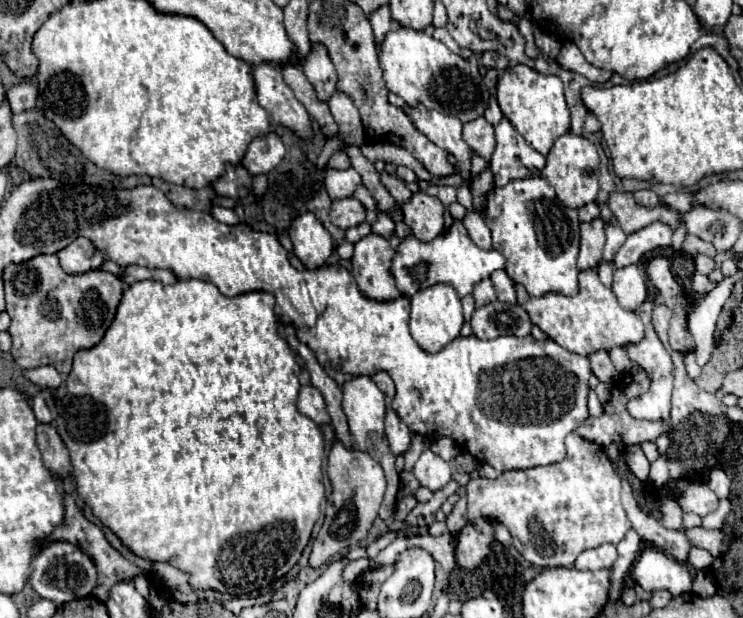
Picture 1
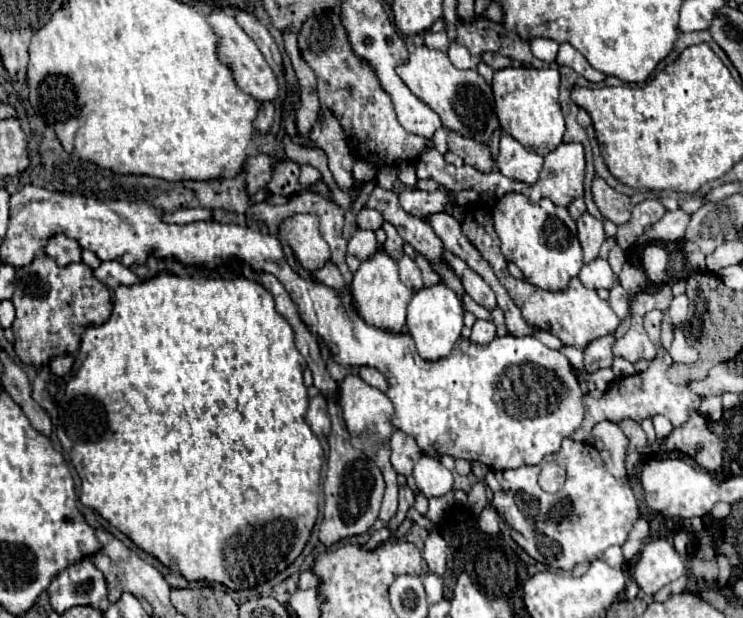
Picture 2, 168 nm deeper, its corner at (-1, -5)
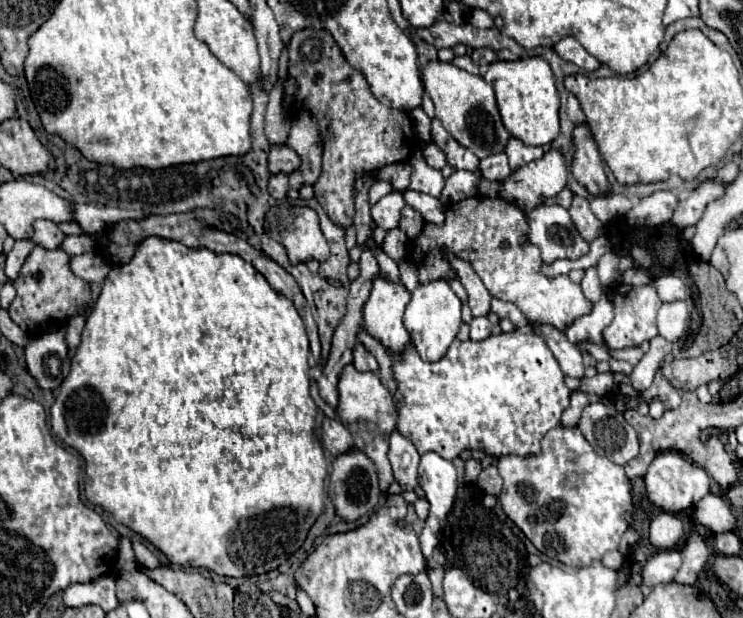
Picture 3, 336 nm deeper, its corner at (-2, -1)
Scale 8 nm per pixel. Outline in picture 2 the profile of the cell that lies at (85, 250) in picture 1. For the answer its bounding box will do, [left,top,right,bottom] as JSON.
[45,235,81,265]

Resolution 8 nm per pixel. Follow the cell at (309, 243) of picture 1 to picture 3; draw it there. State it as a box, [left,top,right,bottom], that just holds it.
[266,203,330,265]

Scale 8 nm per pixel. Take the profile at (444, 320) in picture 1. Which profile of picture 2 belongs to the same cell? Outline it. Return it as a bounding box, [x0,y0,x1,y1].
[407,283,463,361]

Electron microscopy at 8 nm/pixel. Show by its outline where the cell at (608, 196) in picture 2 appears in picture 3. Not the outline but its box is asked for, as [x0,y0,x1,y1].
[572,125,612,197]

